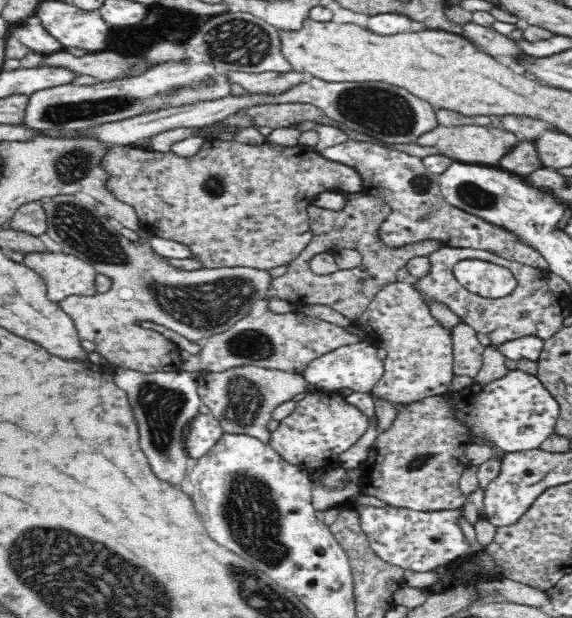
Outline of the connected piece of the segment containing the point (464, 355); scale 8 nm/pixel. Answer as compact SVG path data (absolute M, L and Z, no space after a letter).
M460 322L451 330L454 375L474 378L482 366L483 346L470 325Z

